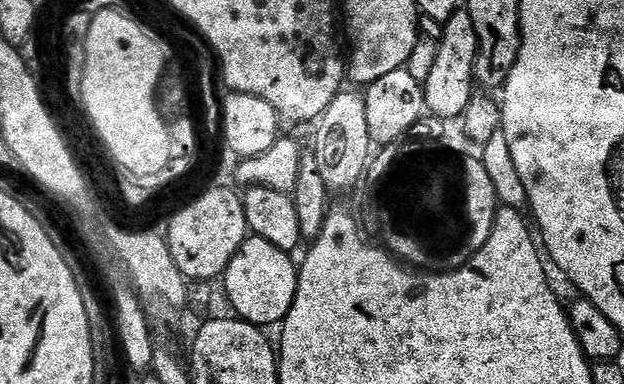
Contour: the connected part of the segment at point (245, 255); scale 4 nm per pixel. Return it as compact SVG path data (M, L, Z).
M249 236L241 251L234 257L223 275L224 297L233 305L232 313L237 318L247 321L255 326L270 328L276 324L284 323L289 314L289 309L293 306L293 301L297 295L297 280L299 277L299 266L292 262L290 255L280 247L267 241L265 238Z

